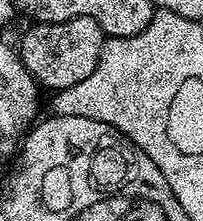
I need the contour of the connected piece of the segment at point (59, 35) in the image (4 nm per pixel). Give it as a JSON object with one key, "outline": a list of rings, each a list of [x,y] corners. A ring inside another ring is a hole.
{"outline":[[[73,17],[69,21],[56,23],[32,22],[31,28],[17,42],[19,59],[29,69],[40,88],[54,93],[69,89],[69,85],[77,85],[77,81],[85,81],[93,69],[97,69],[97,61],[103,52],[105,36],[101,25],[93,21],[93,17]]]}

